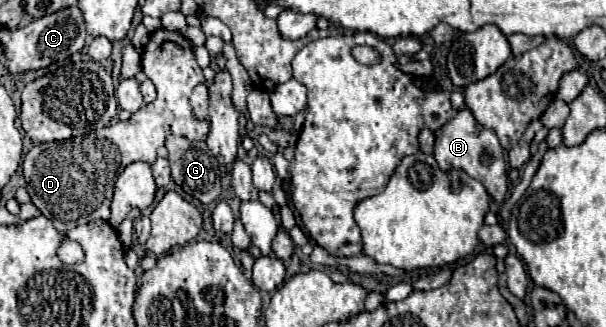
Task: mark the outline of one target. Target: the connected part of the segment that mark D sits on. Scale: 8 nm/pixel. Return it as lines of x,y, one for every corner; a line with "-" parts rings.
158,30
142,54
142,68
154,82
158,98
130,116
126,122
110,124
88,136
68,138
60,142
36,144
22,162
26,190
36,208
52,220
52,224
66,232
80,222
108,220
110,200
118,174
132,162
154,164
156,150
164,146
170,134
186,136
188,140
206,140
210,132
208,120
198,120
190,106
190,92
194,86
206,82
202,68
196,64
192,44
178,32

